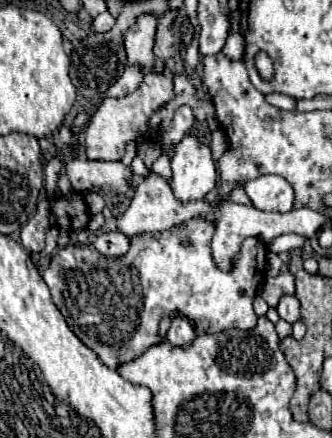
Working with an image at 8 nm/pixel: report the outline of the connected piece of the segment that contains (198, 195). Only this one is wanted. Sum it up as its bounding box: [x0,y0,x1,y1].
[171,134,217,202]

